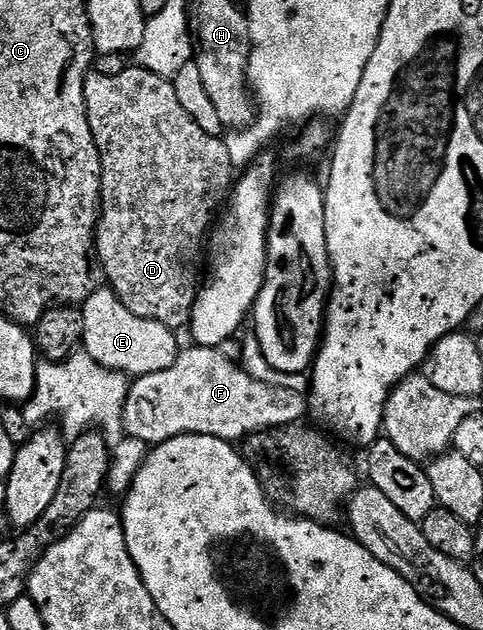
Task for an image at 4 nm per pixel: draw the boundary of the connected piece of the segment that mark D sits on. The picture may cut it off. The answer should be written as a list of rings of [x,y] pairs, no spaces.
[[[126,68],[118,72],[118,76],[89,73],[88,79],[84,82],[84,95],[86,96],[86,112],[90,120],[90,132],[94,136],[100,153],[101,215],[100,222],[96,226],[96,254],[100,257],[103,277],[110,289],[122,300],[122,304],[126,304],[126,308],[134,312],[134,316],[142,316],[146,320],[158,320],[158,324],[169,326],[173,332],[179,331],[179,326],[187,327],[192,320],[196,291],[202,278],[202,259],[206,254],[206,235],[213,229],[214,219],[221,207],[229,201],[230,191],[234,186],[232,154],[228,151],[223,137],[215,138],[210,136],[210,132],[202,132],[202,128],[198,128],[198,124],[190,120],[186,108],[182,108],[182,104],[178,101],[178,94],[174,92],[171,81],[149,70]]]

